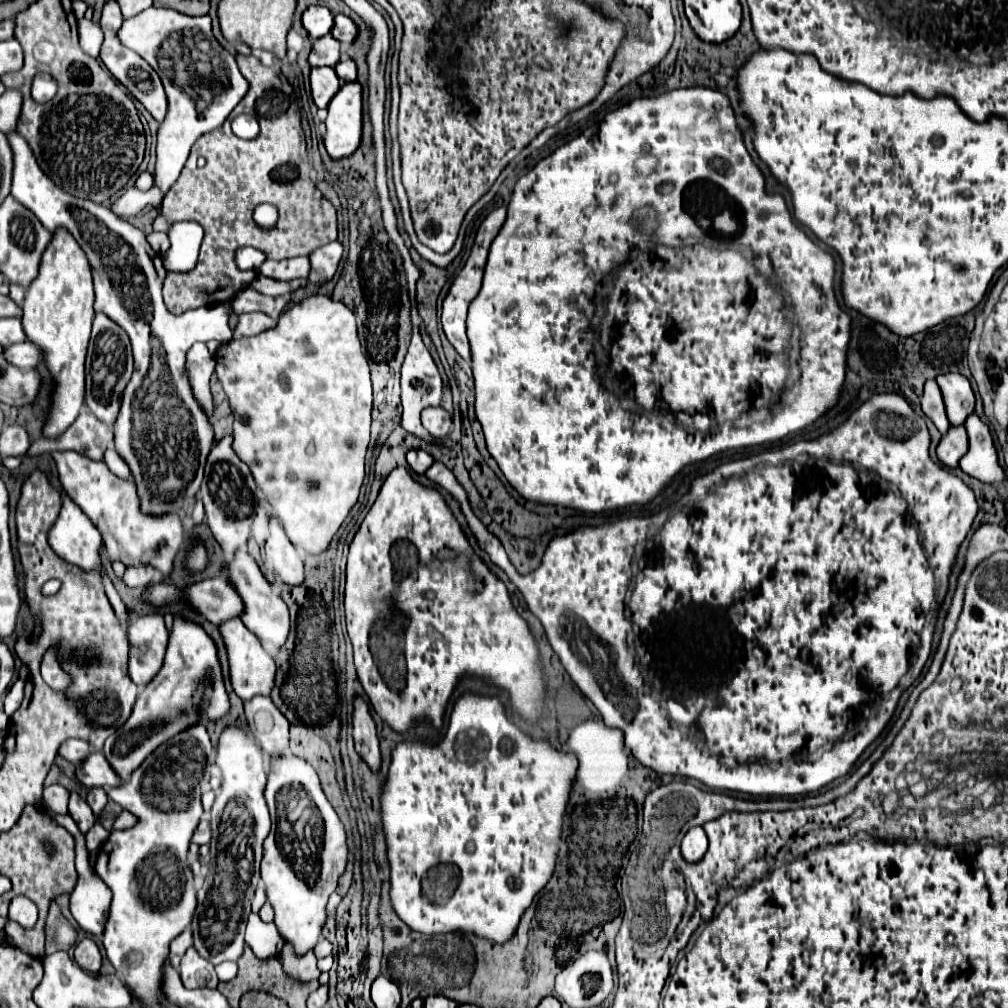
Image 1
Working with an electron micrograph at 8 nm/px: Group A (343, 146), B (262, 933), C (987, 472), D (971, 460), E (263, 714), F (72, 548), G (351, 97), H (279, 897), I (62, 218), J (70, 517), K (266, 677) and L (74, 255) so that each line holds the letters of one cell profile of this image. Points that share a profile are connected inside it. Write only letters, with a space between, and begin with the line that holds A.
A G
B
C D
E
F J
H
I
K
L

